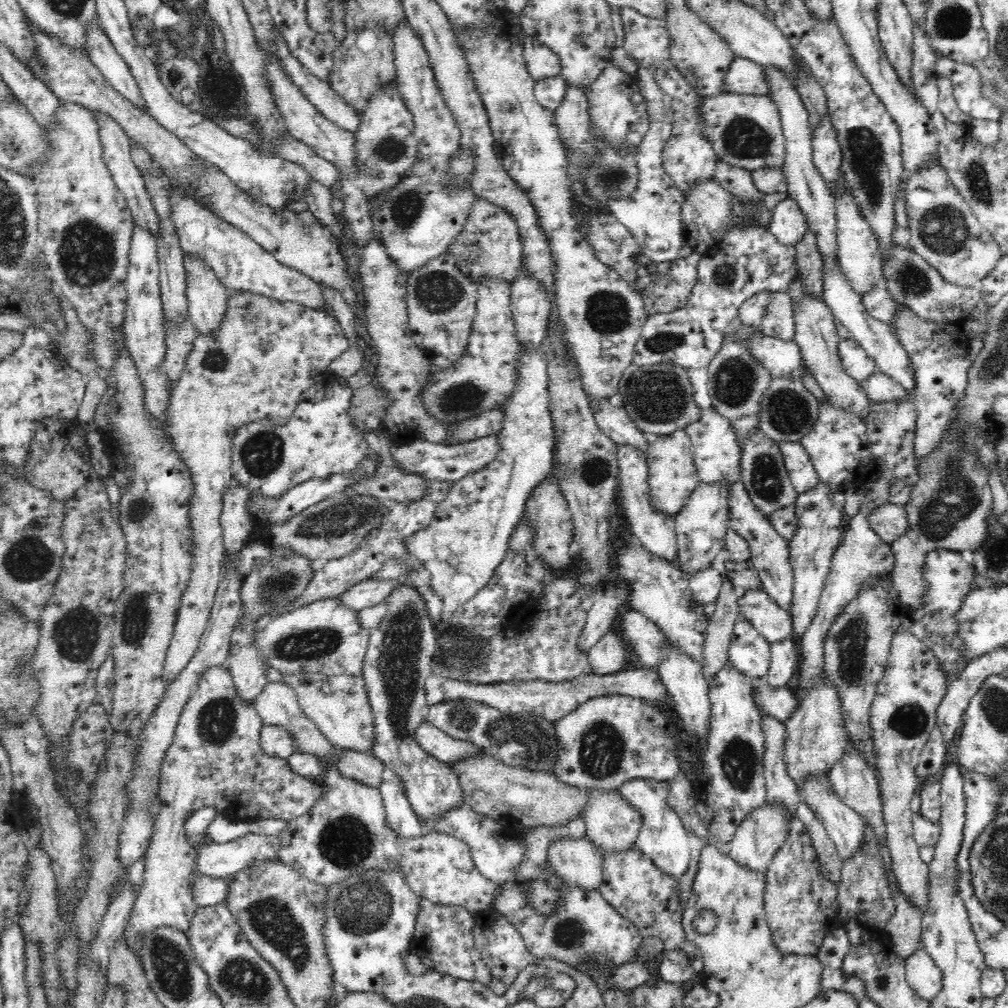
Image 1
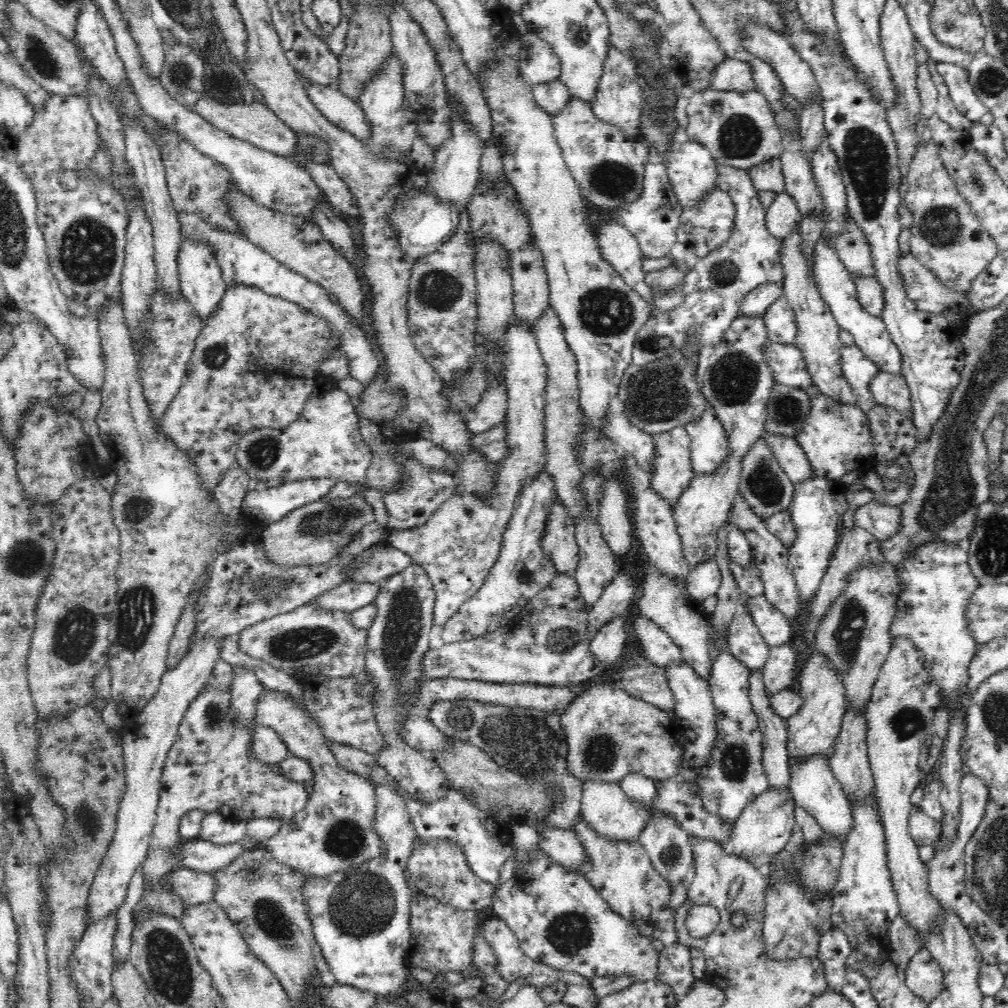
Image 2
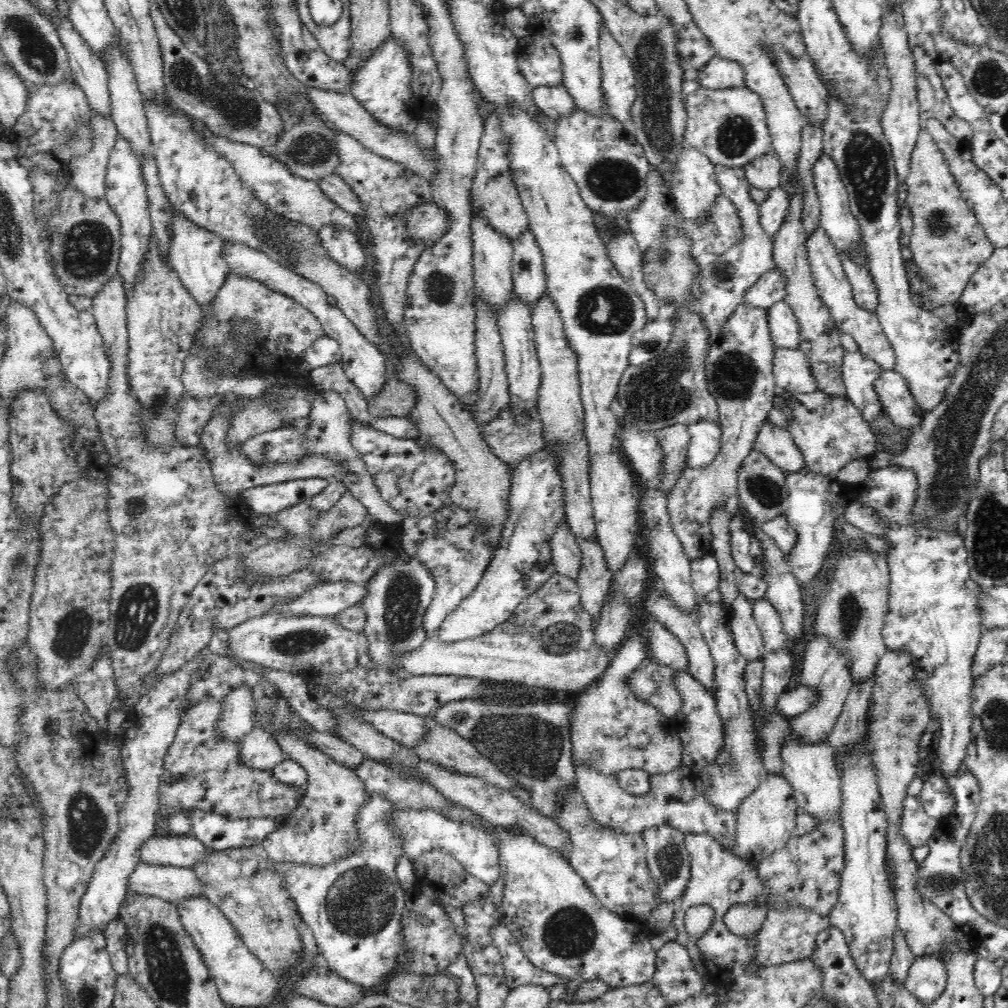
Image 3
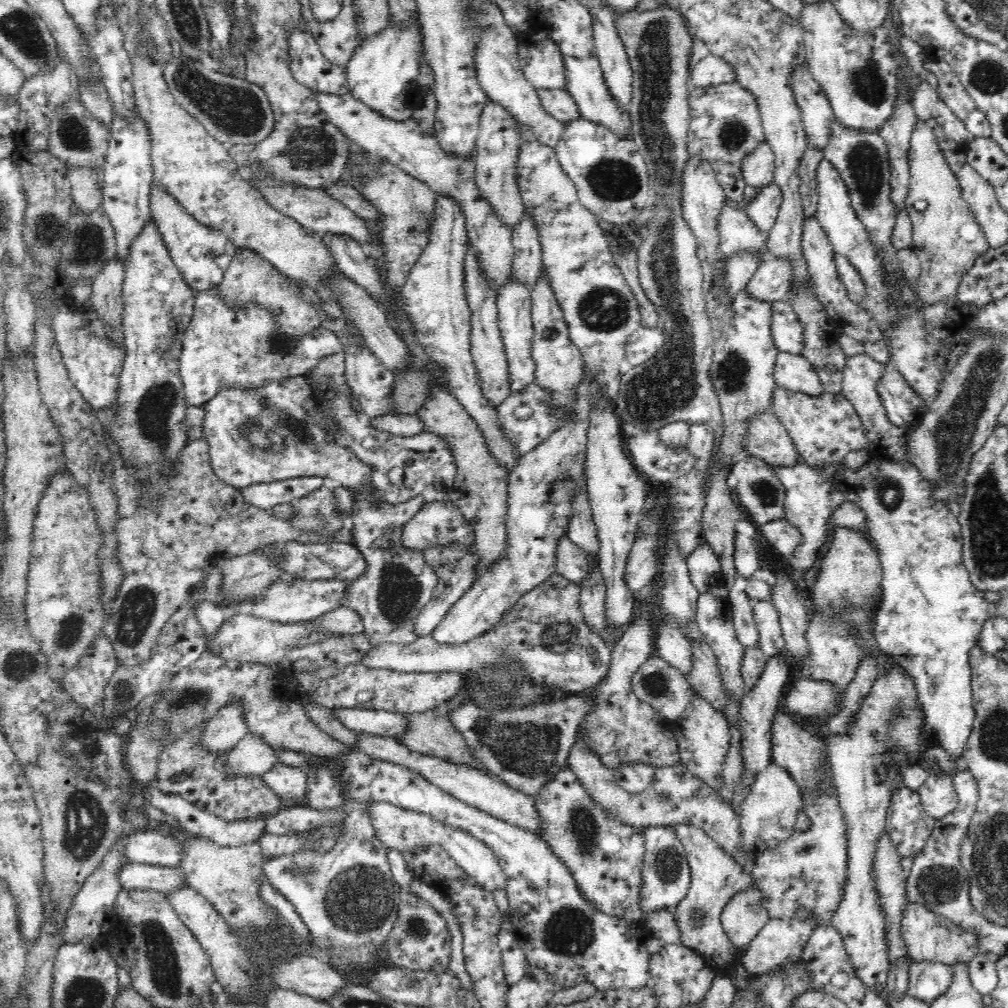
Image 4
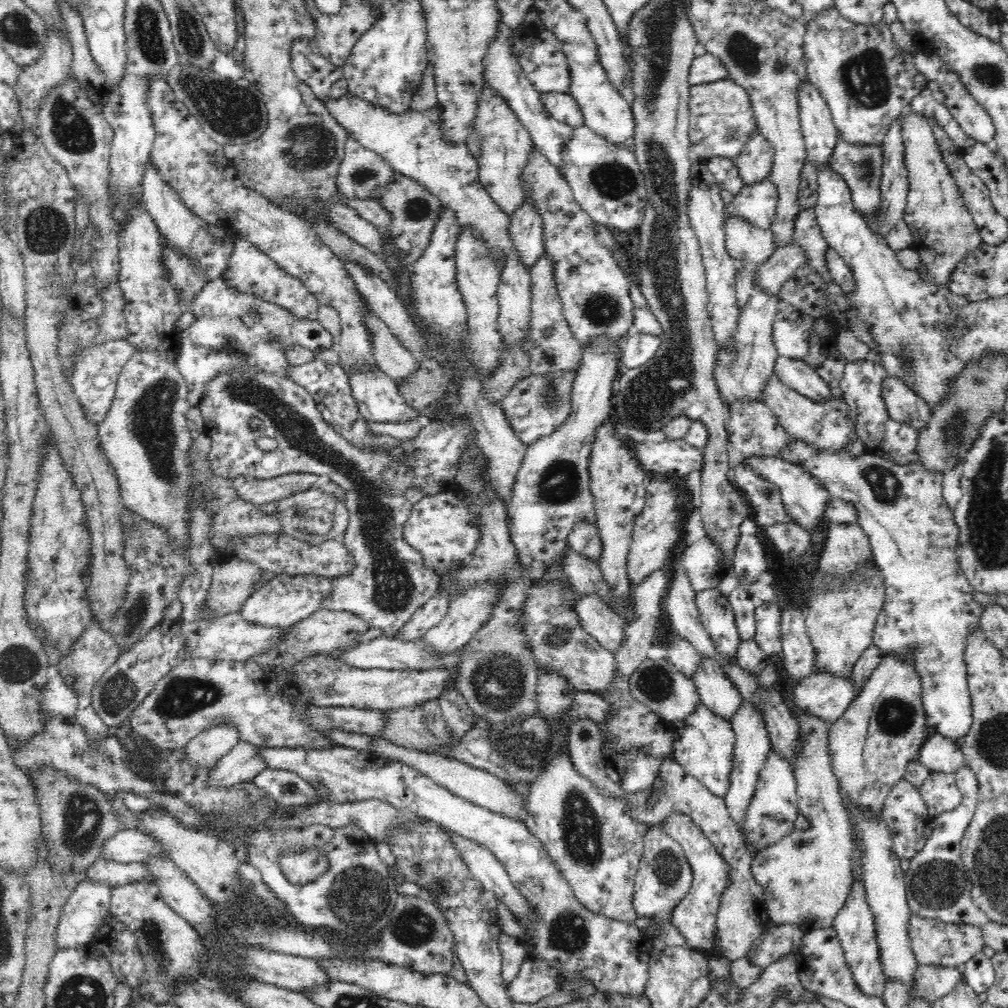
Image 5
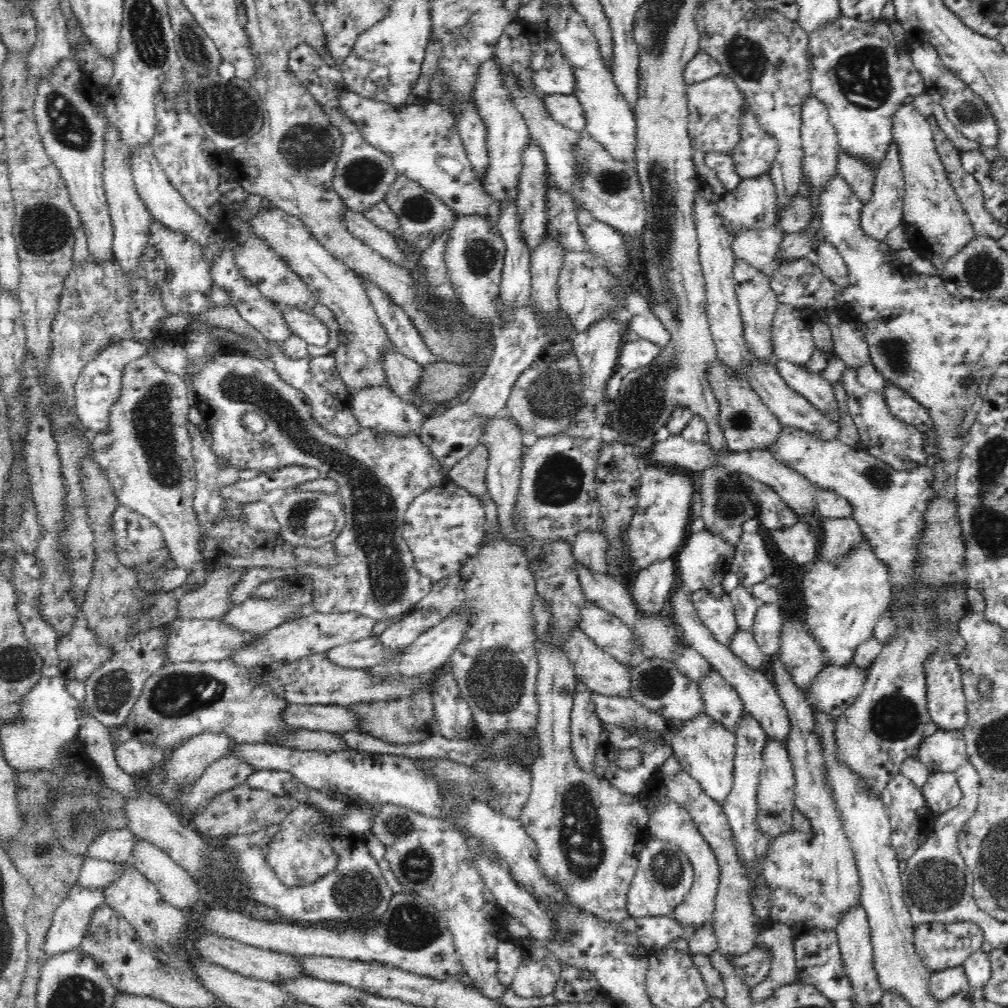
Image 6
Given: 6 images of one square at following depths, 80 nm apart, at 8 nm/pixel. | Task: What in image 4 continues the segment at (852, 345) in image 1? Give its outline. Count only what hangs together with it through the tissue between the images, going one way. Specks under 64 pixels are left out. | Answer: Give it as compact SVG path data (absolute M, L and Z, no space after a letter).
M854 354L847 358L843 370L841 393L851 402L862 421L869 442L869 454L874 459L886 459L904 463L908 456L908 442L912 431L906 427L897 427L890 422L882 399L877 391L878 382L886 372L887 366L874 360L871 356Z

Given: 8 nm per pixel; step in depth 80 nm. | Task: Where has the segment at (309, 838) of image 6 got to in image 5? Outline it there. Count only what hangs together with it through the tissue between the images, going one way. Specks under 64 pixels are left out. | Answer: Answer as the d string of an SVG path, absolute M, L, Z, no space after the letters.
M298 847L282 851L278 864L290 884L308 884L318 880L330 866L324 851L318 847Z

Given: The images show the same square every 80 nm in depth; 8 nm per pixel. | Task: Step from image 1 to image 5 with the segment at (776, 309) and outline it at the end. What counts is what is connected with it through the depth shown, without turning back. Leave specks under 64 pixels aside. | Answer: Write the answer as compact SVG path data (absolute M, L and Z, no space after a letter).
M778 302L773 324L773 339L779 356L803 360L810 350L810 332L815 317L804 314L793 304Z

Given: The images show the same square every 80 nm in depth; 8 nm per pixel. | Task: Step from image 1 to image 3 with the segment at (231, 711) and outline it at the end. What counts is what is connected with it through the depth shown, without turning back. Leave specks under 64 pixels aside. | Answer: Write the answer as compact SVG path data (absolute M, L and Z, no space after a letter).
M206 698L186 711L179 724L175 740L164 756L163 771L160 775L159 801L160 819L156 826L156 835L172 835L168 832L167 818L184 809L199 808L229 818L270 817L272 819L294 812L301 803L304 789L290 788L278 782L271 770L252 768L241 763L240 741L226 741L215 734L218 717L221 715L222 700Z

